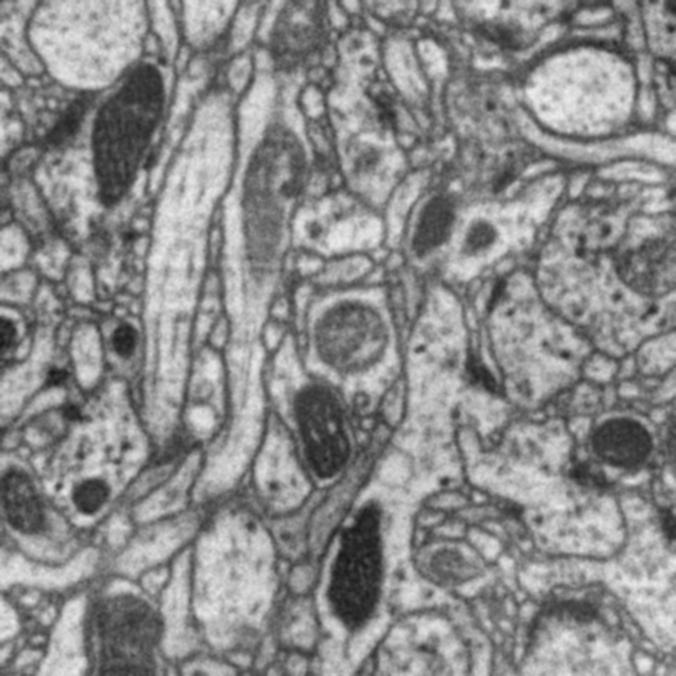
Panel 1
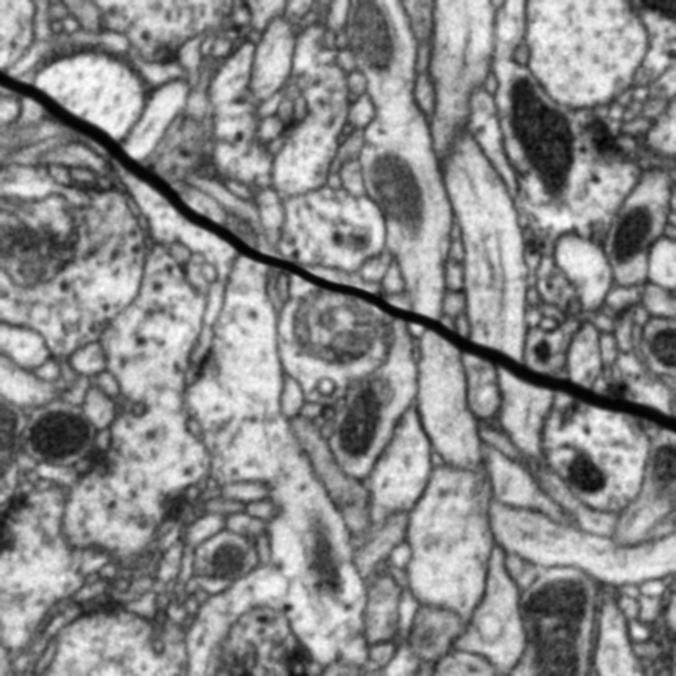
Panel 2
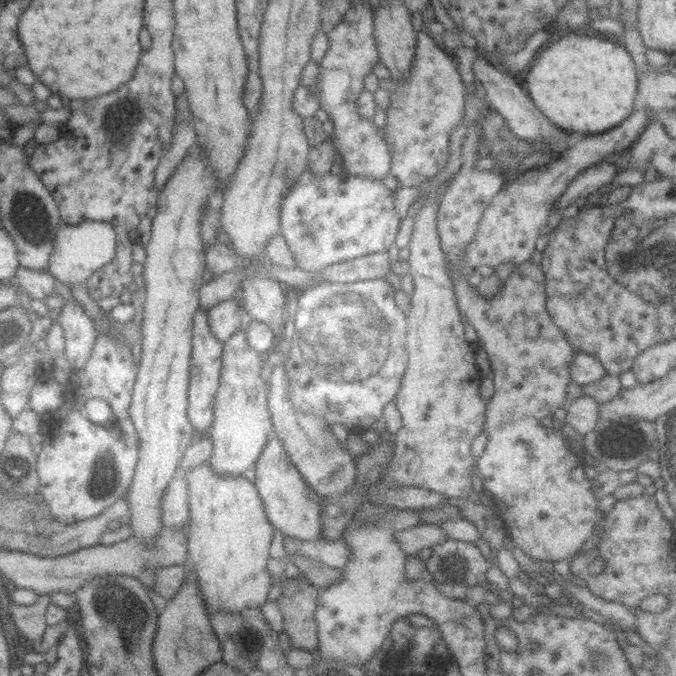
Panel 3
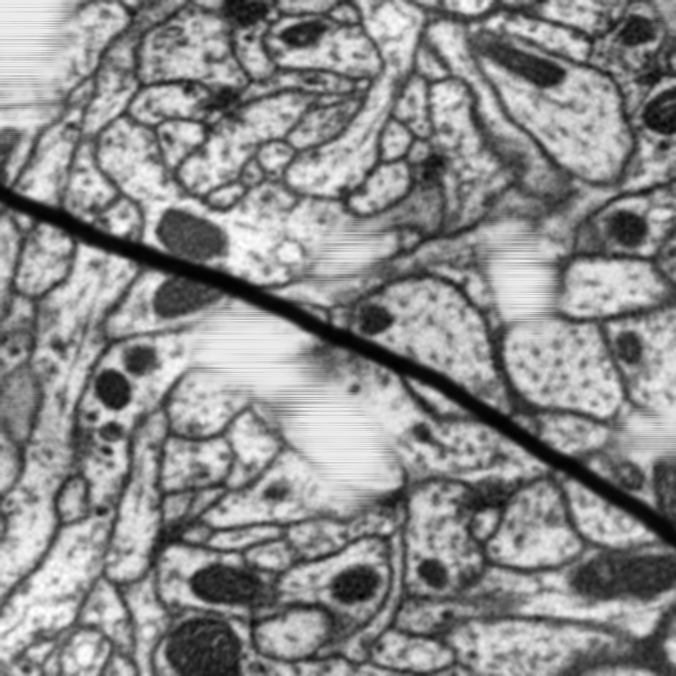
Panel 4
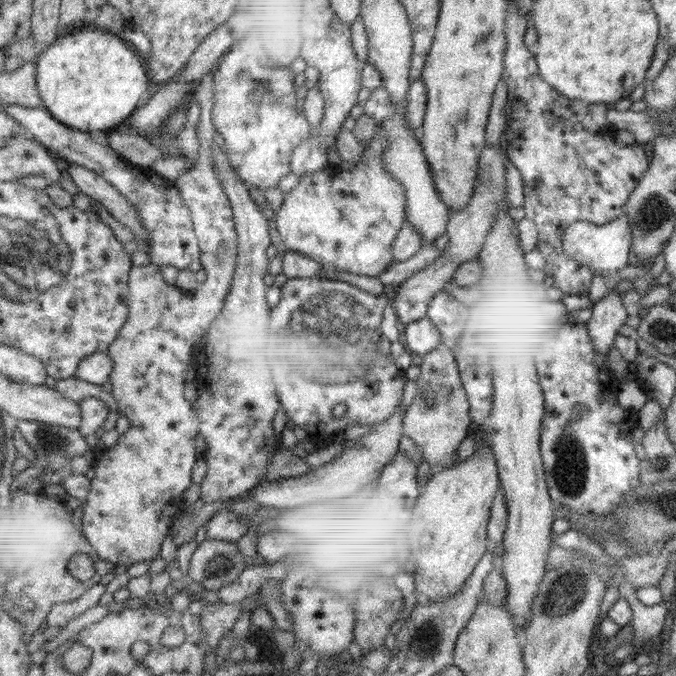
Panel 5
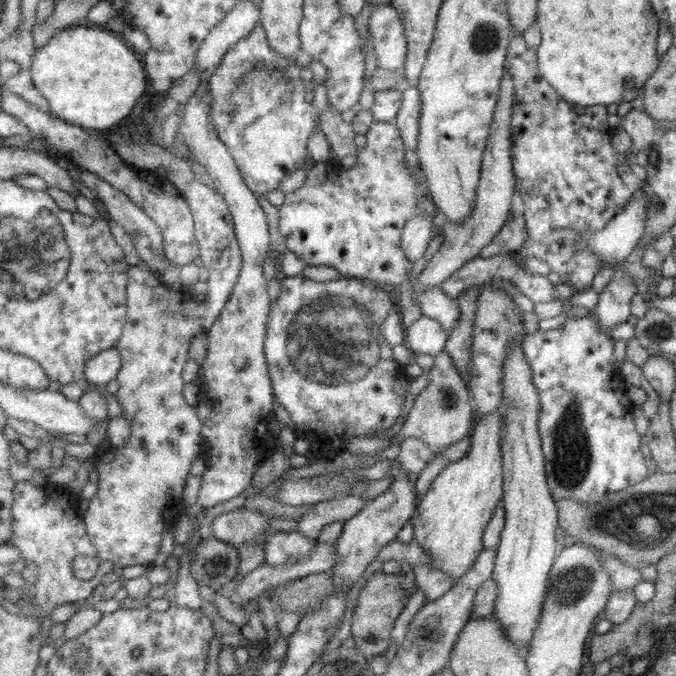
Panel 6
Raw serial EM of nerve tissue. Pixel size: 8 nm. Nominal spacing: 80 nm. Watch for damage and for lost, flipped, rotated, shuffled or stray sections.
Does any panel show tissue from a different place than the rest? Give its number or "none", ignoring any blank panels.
4

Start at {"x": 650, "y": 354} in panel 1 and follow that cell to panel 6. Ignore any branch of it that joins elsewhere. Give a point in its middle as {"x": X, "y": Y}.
{"x": 9, "y": 368}

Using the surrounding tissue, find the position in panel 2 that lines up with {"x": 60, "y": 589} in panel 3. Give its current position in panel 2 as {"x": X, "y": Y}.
{"x": 620, "y": 579}

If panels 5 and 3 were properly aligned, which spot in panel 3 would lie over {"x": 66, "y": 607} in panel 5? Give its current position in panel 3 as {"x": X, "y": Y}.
{"x": 609, "y": 607}

